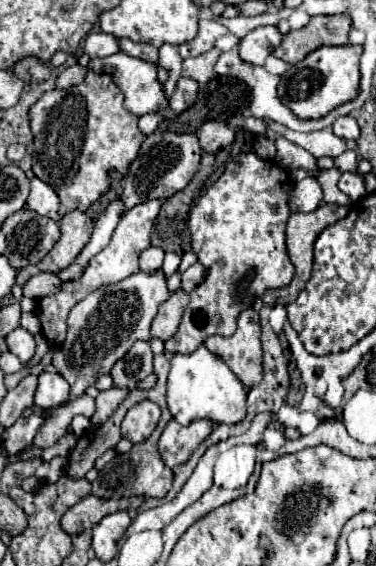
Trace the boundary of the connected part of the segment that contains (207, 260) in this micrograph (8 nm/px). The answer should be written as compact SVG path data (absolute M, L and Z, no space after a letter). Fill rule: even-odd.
M250 152L250 154L240 154L232 158L226 164L224 174L206 190L204 196L200 196L200 200L190 212L190 232L192 232L192 250L198 254L198 260L208 268L208 274L204 282L190 292L190 304L184 310L178 332L164 342L166 352L190 354L208 336L234 334L238 314L250 308L256 296L262 296L266 290L282 288L290 284L294 276L294 266L288 260L286 244L284 244L284 228L290 216L290 208L288 208L290 186L292 182L284 168L280 168L274 160L262 160Z

